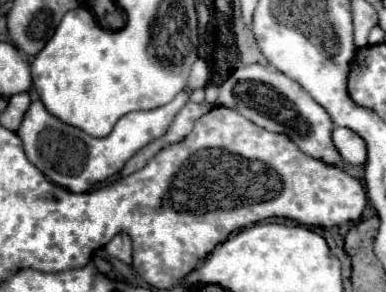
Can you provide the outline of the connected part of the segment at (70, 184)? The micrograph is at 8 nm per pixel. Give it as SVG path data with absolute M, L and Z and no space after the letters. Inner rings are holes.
M181 91L171 103L167 103L163 107L157 107L151 111L127 113L117 121L111 135L107 135L103 139L95 139L77 127L69 127L69 125L61 123L57 117L47 113L47 109L43 107L41 101L33 101L23 117L23 123L17 131L17 135L23 141L27 159L37 169L41 169L47 179L51 179L53 183L57 183L73 193L87 193L91 187L107 181L109 177L115 177L123 169L127 159L131 159L139 149L143 149L155 137L161 137L167 131L167 127L171 125L173 117L179 113L179 109L187 103L187 99L189 99L189 95L185 91Z

